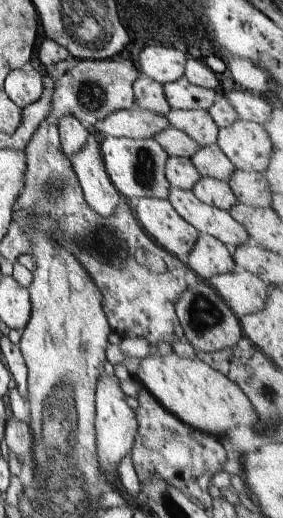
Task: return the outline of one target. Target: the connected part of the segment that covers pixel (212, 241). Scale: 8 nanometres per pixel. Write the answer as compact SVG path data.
M200 234L187 260L187 266L198 277L209 281L214 275L233 272L236 267L231 251L222 241L209 234Z

